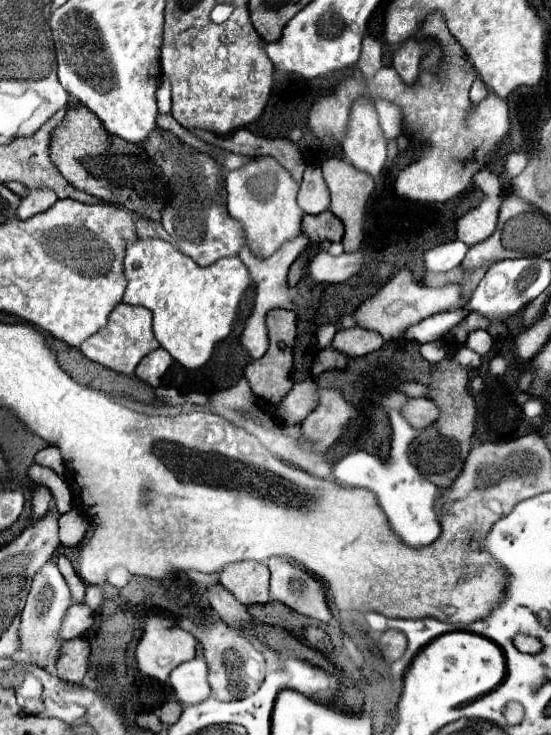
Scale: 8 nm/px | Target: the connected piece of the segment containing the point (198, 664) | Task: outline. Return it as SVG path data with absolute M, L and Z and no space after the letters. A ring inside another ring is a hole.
M193 658L179 664L171 676L171 688L177 696L177 702L183 706L193 706L209 698L211 686L207 680L207 664L203 658Z

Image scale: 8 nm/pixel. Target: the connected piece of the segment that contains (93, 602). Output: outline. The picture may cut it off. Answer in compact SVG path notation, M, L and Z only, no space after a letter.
M87 586L83 604L89 606L91 610L95 610L95 608L101 604L101 600L103 600L103 596L101 596L101 588L99 588L99 586Z

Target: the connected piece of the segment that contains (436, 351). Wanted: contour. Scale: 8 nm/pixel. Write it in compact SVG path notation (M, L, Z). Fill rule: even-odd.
M439 340L428 342L421 345L421 356L431 364L435 364L447 356L447 348Z

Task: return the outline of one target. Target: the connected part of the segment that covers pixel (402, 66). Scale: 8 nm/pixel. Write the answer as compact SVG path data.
M409 38L401 50L395 52L393 56L393 66L397 70L397 74L403 78L405 84L413 84L419 76L419 58L421 58L421 52L423 52L423 44L419 44L417 40Z

